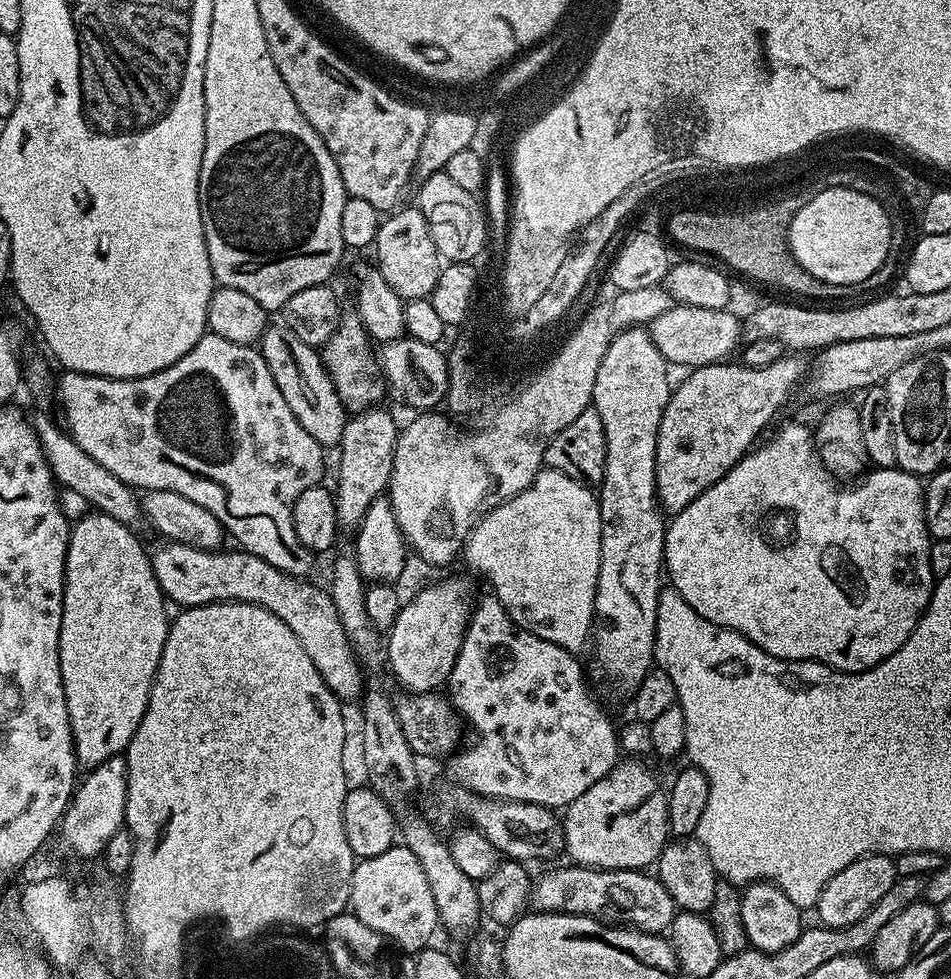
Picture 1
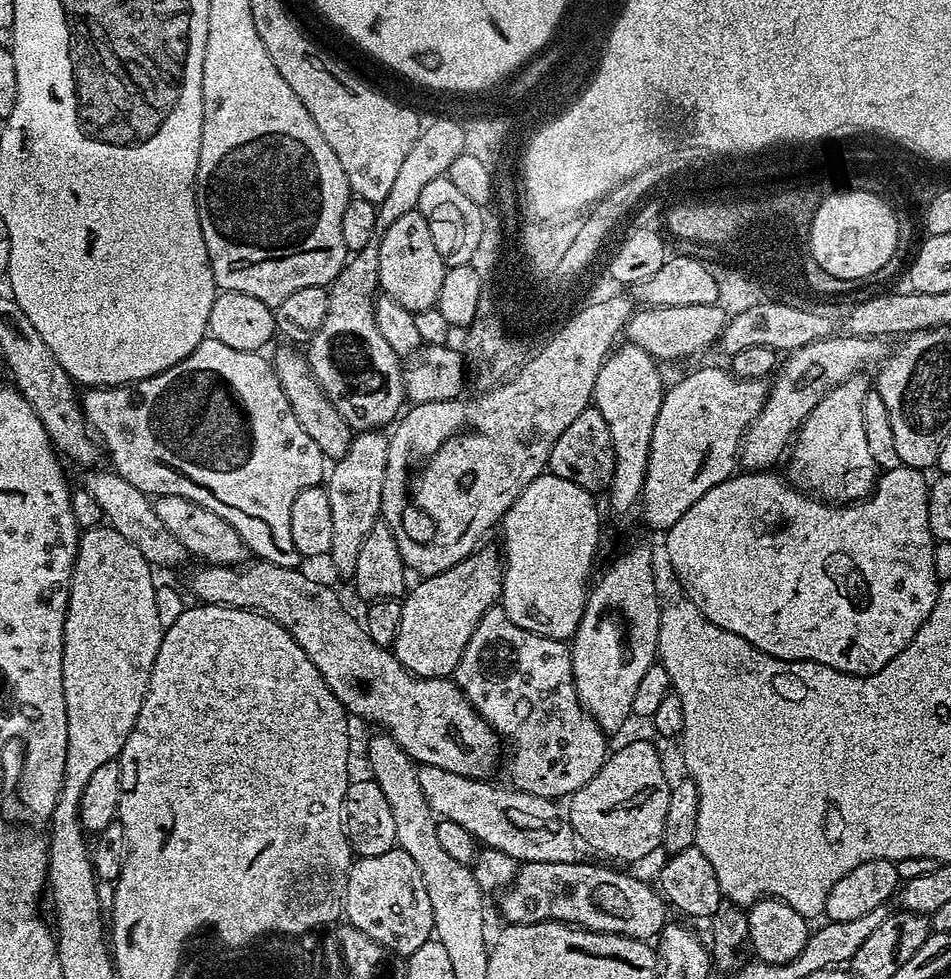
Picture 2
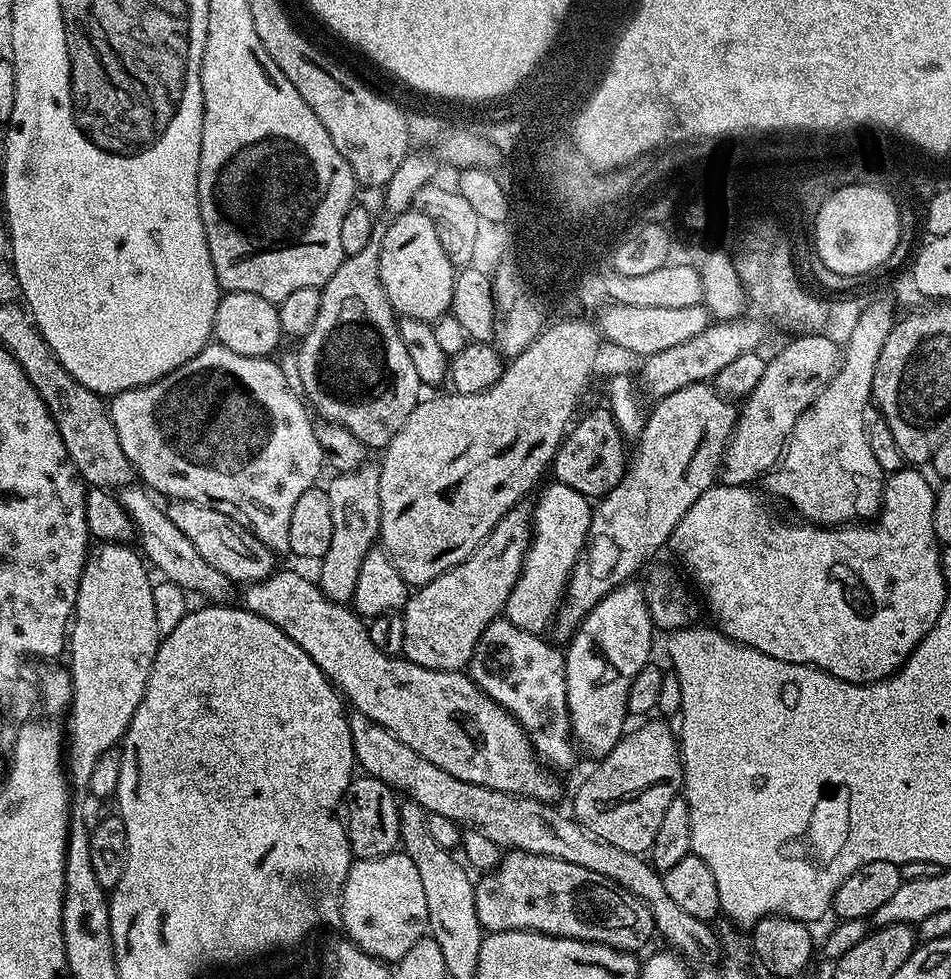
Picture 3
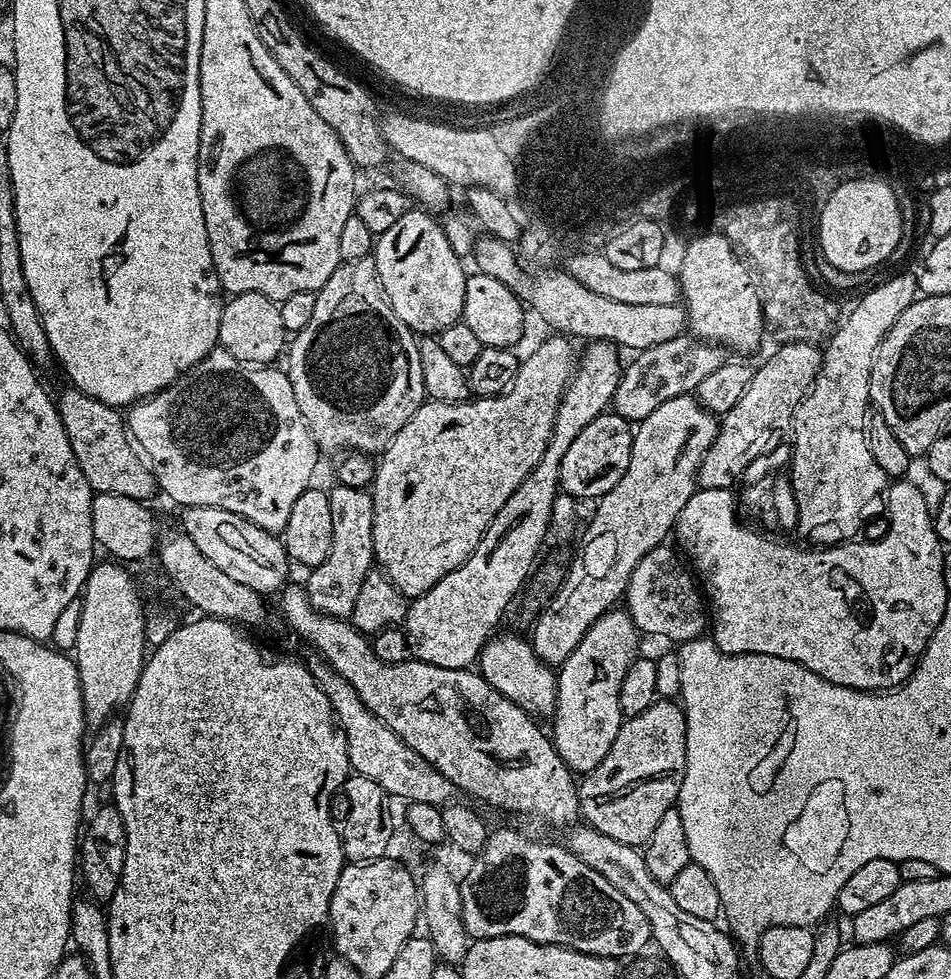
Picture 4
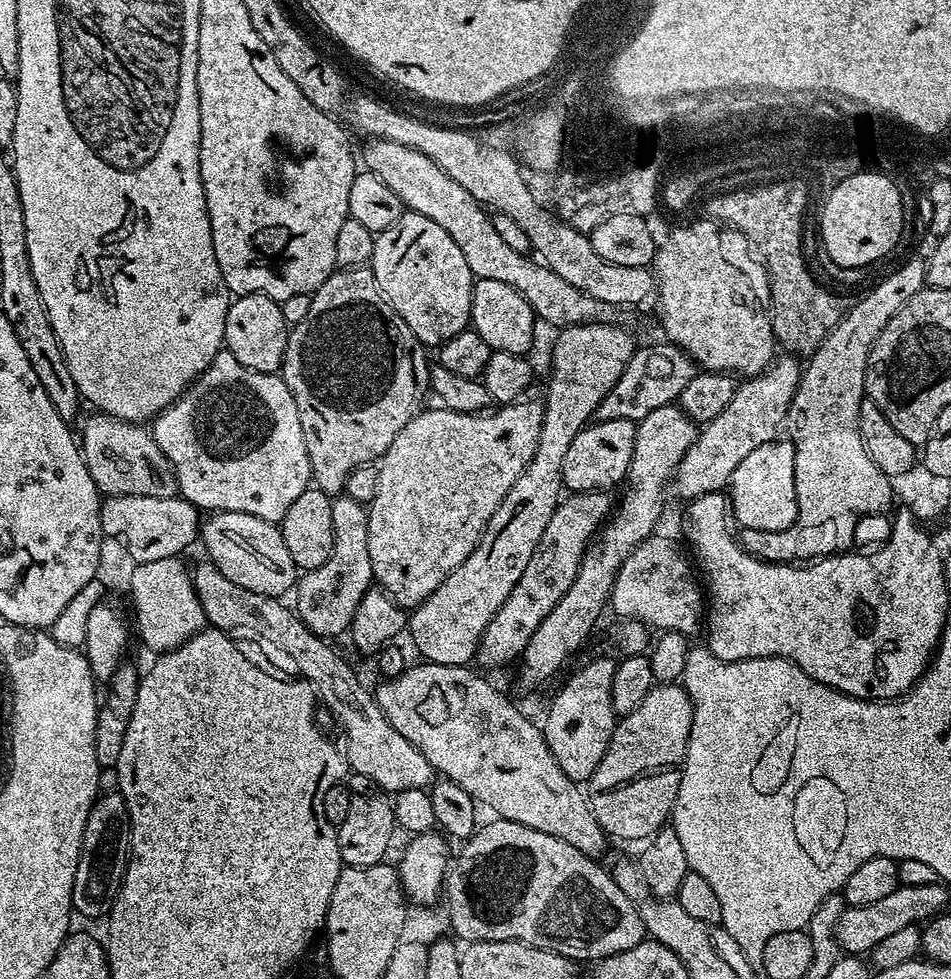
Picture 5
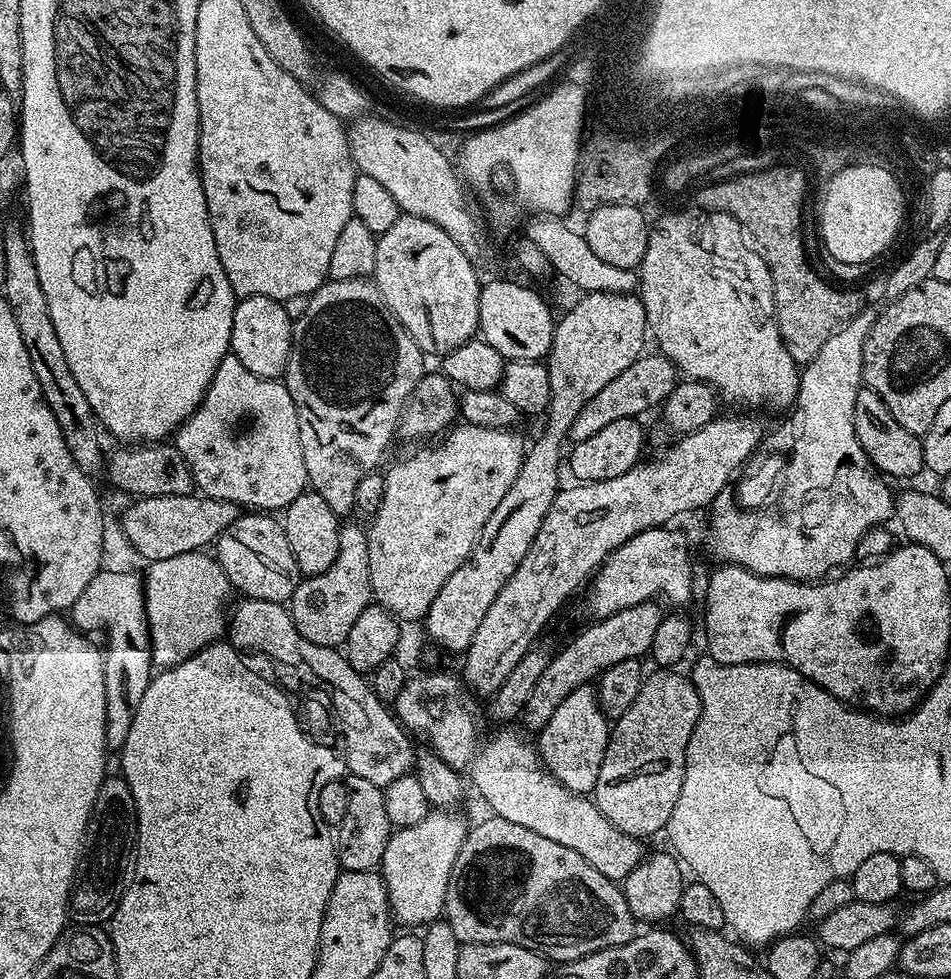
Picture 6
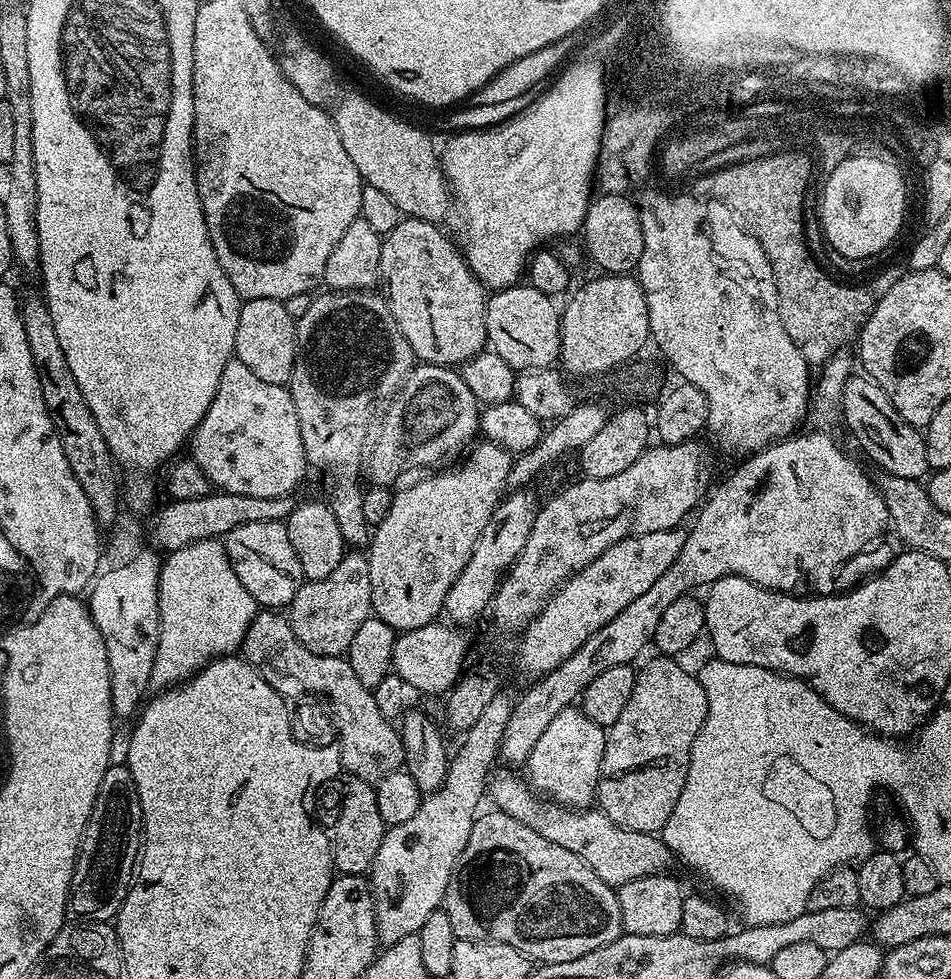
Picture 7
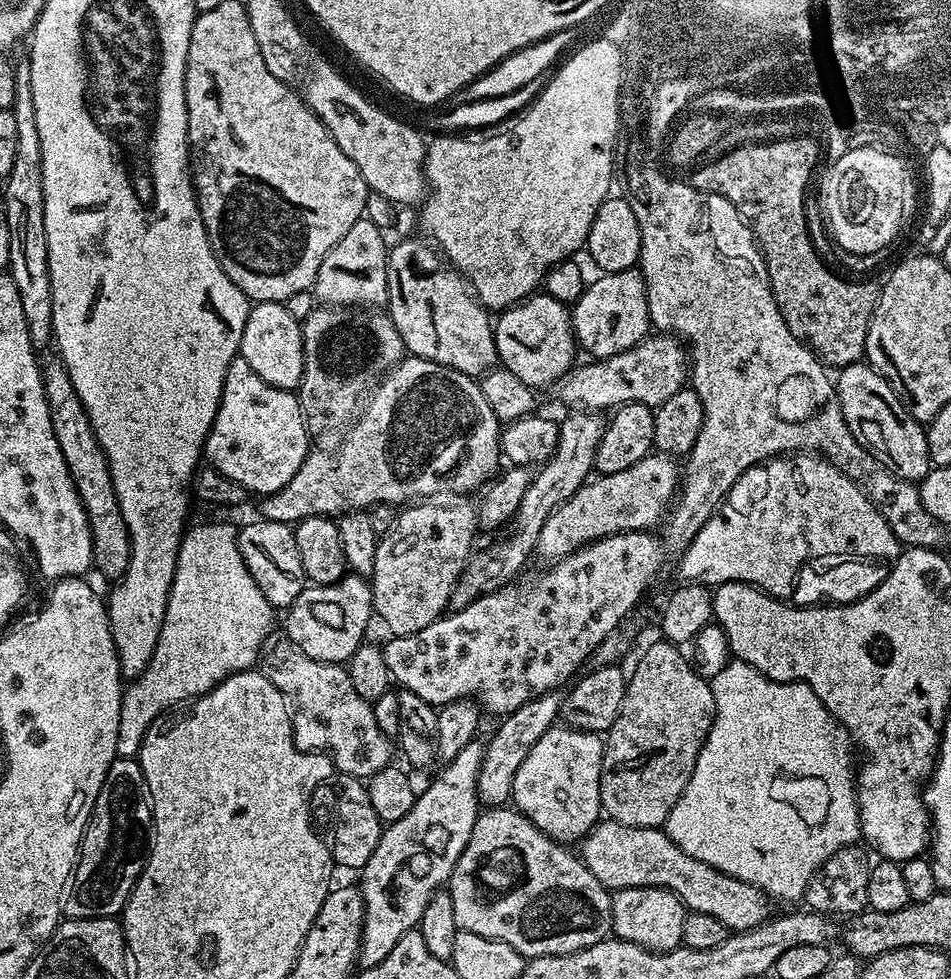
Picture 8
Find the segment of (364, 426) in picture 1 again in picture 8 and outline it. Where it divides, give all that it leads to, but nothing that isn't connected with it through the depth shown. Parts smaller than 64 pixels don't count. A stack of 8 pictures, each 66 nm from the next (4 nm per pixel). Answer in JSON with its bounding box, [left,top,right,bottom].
[286,574,374,664]

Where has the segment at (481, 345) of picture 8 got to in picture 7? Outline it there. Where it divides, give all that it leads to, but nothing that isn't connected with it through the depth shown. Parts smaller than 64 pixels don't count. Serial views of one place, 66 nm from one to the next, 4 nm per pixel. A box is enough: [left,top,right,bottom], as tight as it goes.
[380,219,488,366]

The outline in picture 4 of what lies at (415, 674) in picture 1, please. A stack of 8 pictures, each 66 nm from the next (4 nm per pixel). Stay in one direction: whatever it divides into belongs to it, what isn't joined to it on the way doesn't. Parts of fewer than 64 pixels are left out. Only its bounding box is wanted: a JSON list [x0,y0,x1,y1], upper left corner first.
[403,340,622,669]

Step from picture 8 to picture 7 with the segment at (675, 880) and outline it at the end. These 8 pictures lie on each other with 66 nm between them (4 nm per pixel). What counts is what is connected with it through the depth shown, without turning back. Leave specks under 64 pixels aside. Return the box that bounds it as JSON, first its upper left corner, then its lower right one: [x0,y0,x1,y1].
[490,775,673,886]

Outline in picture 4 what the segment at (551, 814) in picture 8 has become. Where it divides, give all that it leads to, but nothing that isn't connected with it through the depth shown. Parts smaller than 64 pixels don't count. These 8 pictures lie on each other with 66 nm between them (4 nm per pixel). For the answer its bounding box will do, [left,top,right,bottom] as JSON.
[550,610,642,774]

